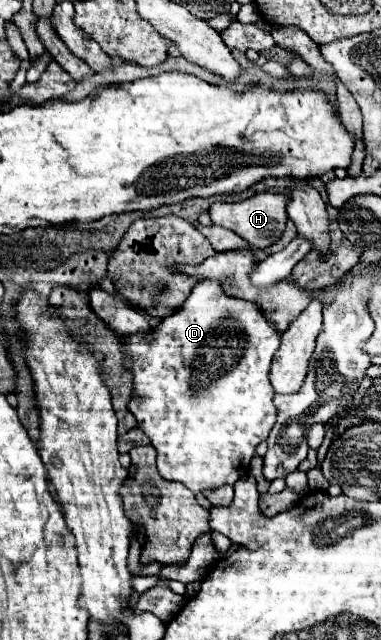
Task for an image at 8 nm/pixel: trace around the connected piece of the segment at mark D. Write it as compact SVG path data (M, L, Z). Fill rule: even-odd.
M207 279L193 287L185 305L175 315L165 317L157 329L151 329L147 341L139 341L139 337L123 337L123 341L135 353L131 357L131 371L135 375L133 399L127 407L135 415L137 427L157 449L161 477L181 481L193 493L201 493L221 485L233 485L249 473L255 447L267 439L277 419L269 369L279 349L279 331L267 321L265 311L255 301L227 295L221 281Z

